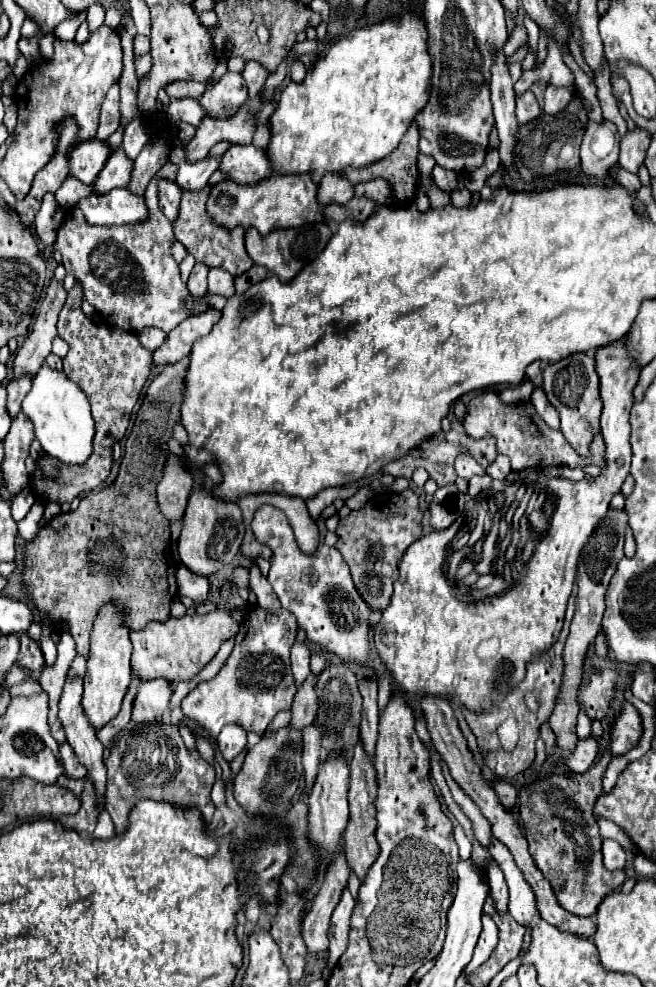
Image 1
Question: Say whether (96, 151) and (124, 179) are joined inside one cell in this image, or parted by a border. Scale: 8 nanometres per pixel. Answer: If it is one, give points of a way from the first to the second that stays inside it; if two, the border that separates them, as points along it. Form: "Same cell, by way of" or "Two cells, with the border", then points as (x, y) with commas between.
Two cells, with the border (93, 186), (94, 182), (97, 181), (100, 172), (105, 168), (106, 162), (109, 160), (109, 157), (113, 155), (113, 149)

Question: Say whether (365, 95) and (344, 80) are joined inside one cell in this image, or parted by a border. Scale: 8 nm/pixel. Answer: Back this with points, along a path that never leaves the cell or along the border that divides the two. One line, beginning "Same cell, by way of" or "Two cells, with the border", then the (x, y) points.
Same cell, by way of (356, 94)

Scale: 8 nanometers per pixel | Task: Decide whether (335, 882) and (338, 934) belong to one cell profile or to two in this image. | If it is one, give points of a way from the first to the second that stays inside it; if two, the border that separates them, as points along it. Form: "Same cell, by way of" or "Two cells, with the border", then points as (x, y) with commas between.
Two cells, with the border (327, 951), (329, 948), (328, 930), (331, 917), (336, 906), (340, 903), (343, 891), (347, 888)

